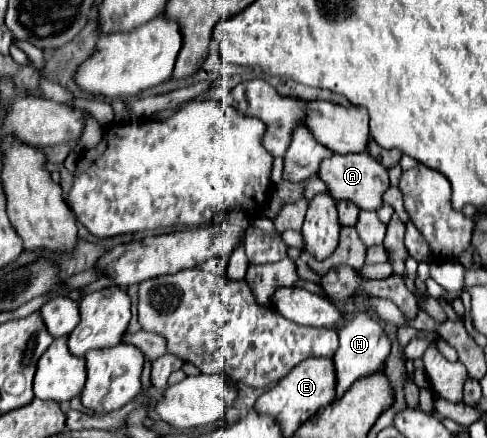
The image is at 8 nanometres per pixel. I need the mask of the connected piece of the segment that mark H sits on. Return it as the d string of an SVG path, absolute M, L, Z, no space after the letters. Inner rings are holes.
M359 313L353 321L345 323L339 329L339 349L333 355L333 365L335 365L335 375L337 375L335 399L341 399L343 393L353 385L353 381L381 371L389 355L389 349L391 349L391 343L387 335L383 333L381 325L375 319L371 319L367 313Z

